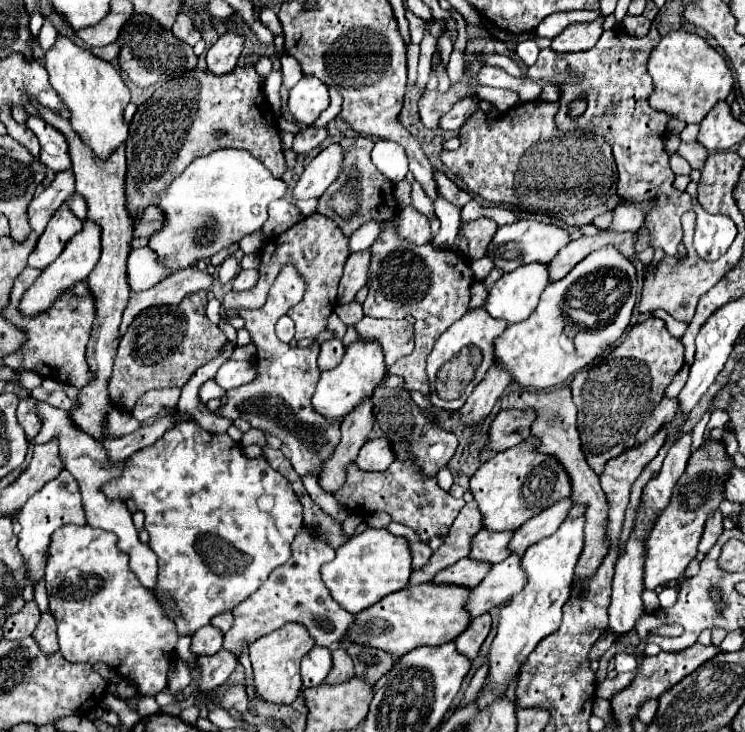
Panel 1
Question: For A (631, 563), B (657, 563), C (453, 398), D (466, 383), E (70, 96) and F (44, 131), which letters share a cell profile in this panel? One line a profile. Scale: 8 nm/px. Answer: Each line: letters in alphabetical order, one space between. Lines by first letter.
A
B
C D
E
F

